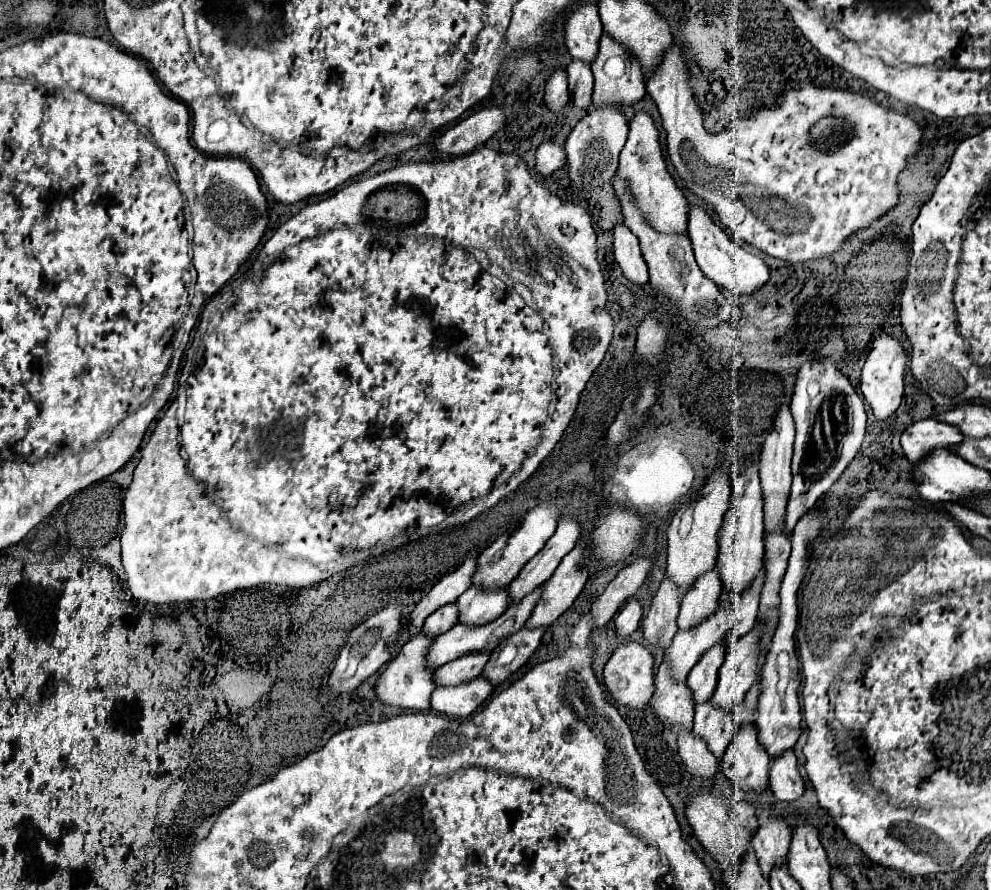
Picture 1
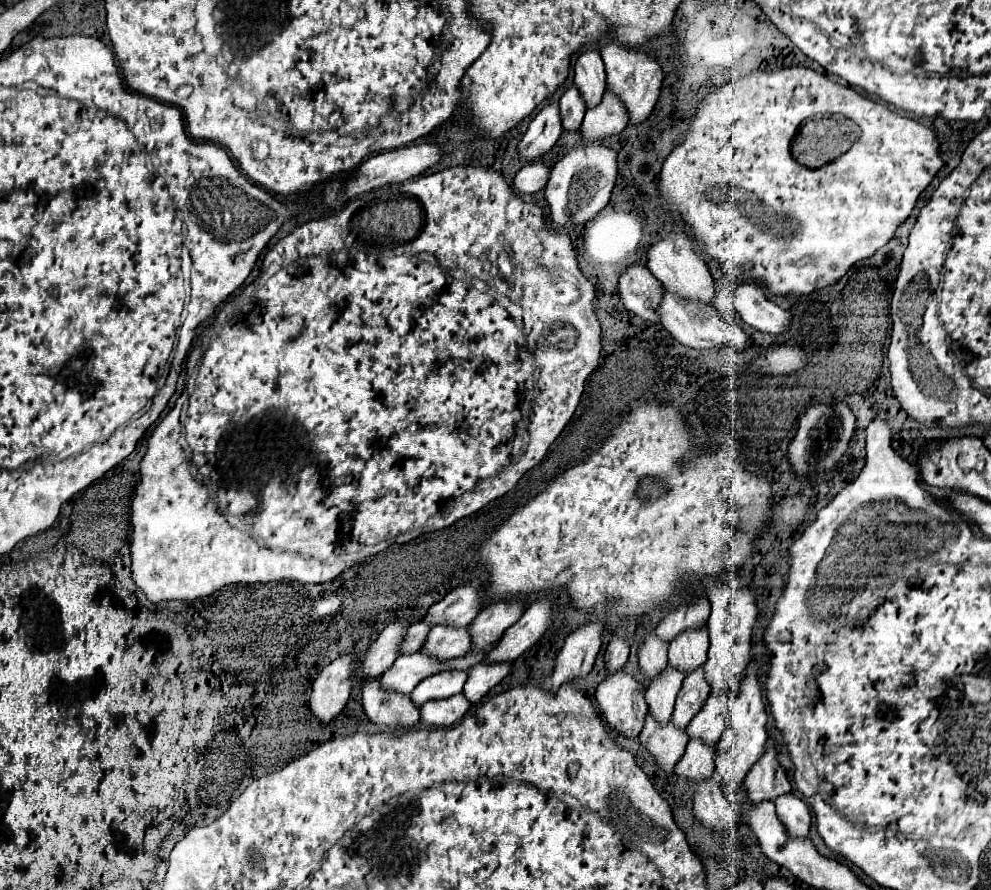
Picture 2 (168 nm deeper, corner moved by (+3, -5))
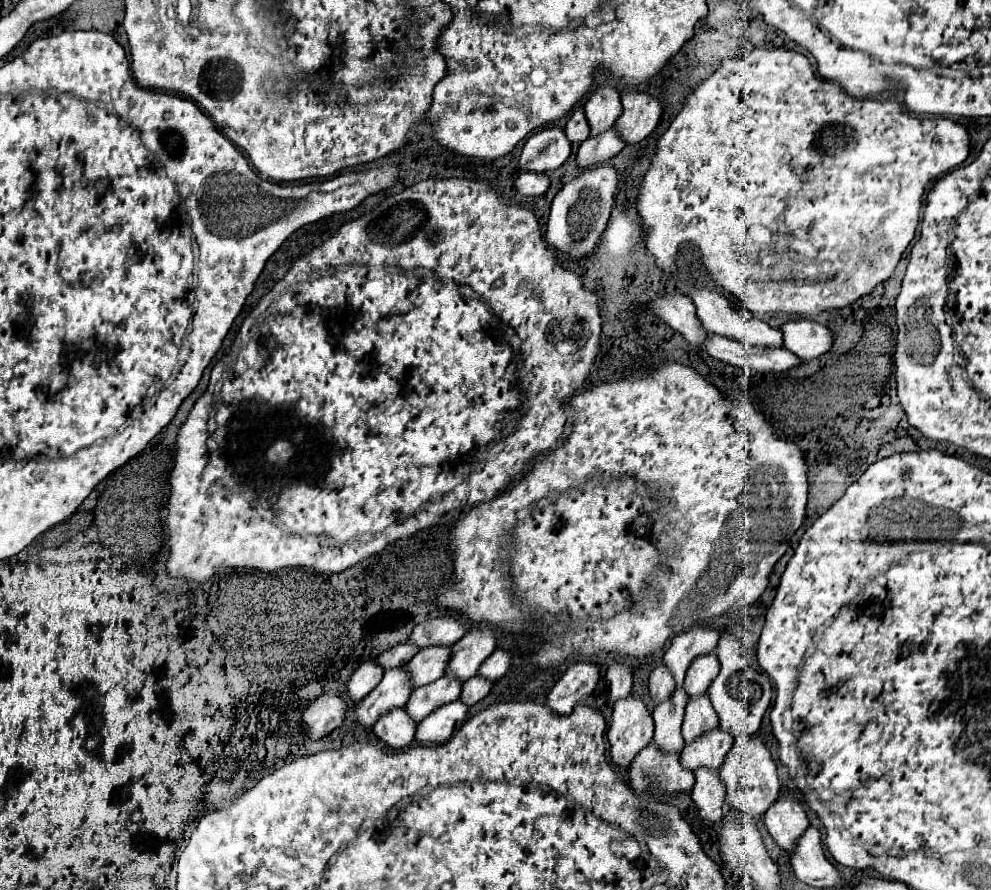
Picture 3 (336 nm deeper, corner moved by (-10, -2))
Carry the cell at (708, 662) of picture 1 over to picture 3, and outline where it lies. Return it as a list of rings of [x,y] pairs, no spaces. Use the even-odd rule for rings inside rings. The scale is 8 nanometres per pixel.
[[[707,696],[689,700],[685,720],[683,720],[683,730],[681,730],[685,742],[691,744],[691,740],[695,742],[699,736],[711,732],[713,728],[717,728],[717,714],[711,708],[711,702],[707,700]]]

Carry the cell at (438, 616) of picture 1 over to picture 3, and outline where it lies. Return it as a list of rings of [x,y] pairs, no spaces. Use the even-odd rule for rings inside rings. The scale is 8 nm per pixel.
[[[399,644],[391,650],[385,650],[383,654],[379,654],[375,658],[375,664],[383,666],[385,670],[391,670],[391,668],[399,668],[403,664],[407,664],[407,660],[411,660],[411,656],[417,654],[417,648],[411,648],[411,644]]]

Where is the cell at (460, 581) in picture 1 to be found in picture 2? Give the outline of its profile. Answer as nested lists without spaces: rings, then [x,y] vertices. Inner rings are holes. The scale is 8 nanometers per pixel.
[[[394,621],[380,633],[380,637],[372,643],[368,653],[362,657],[364,677],[378,677],[380,673],[388,671],[388,667],[394,665],[410,625],[412,625],[410,621]]]

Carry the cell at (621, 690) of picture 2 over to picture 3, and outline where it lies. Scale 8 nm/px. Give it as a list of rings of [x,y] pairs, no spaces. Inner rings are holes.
[[[631,694],[615,702],[607,740],[611,746],[611,760],[619,768],[627,768],[653,740],[653,718],[639,696]]]

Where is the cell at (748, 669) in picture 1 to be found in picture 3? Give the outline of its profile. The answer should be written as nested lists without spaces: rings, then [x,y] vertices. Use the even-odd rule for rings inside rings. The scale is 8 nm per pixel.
[[[715,728],[707,736],[701,736],[693,744],[687,744],[681,752],[681,766],[687,770],[697,768],[709,768],[719,770],[729,748],[733,744],[733,736],[723,732],[721,728]]]

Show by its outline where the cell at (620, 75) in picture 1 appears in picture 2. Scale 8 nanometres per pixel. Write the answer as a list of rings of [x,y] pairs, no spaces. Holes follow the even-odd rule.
[[[606,89],[602,101],[586,111],[582,135],[586,141],[596,141],[620,133],[626,125],[628,125],[628,111],[624,103],[612,91]]]

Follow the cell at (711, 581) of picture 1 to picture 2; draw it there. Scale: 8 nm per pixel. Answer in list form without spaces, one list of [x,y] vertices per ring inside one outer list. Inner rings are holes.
[[[702,625],[696,629],[684,629],[670,641],[668,661],[672,667],[678,667],[688,673],[704,665],[706,651],[708,651],[708,627]]]

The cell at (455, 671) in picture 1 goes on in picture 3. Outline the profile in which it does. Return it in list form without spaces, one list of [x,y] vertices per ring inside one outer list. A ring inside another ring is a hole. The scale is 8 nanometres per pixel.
[[[441,676],[439,680],[413,690],[405,704],[405,710],[407,710],[409,718],[419,724],[425,716],[429,716],[439,706],[457,700],[459,692],[461,692],[459,680],[455,680],[451,676]]]

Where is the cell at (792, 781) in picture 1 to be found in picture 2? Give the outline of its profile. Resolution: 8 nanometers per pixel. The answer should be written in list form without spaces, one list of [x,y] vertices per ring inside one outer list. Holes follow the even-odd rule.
[[[784,793],[780,797],[774,799],[776,805],[776,813],[778,819],[786,825],[786,829],[790,829],[790,835],[808,835],[810,829],[810,809],[806,807],[806,803],[802,803],[794,793]]]

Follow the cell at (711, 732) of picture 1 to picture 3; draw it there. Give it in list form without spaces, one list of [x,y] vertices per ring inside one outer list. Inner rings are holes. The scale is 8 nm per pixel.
[[[699,768],[695,772],[695,786],[691,792],[691,798],[693,798],[701,818],[705,818],[709,822],[721,822],[721,818],[723,818],[725,788],[717,774],[719,772]]]

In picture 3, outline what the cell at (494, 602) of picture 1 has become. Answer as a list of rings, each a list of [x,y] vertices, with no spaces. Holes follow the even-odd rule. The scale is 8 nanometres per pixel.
[[[423,648],[419,650],[409,662],[407,666],[407,672],[411,676],[411,686],[413,688],[419,688],[419,686],[425,686],[425,684],[431,684],[433,680],[441,678],[445,674],[445,668],[447,668],[447,658],[449,658],[449,648]]]

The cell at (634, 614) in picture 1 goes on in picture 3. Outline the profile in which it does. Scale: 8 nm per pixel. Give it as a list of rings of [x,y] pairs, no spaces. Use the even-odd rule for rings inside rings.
[[[613,664],[607,670],[607,686],[609,686],[609,702],[617,702],[619,698],[627,698],[631,694],[631,668],[625,664]]]

